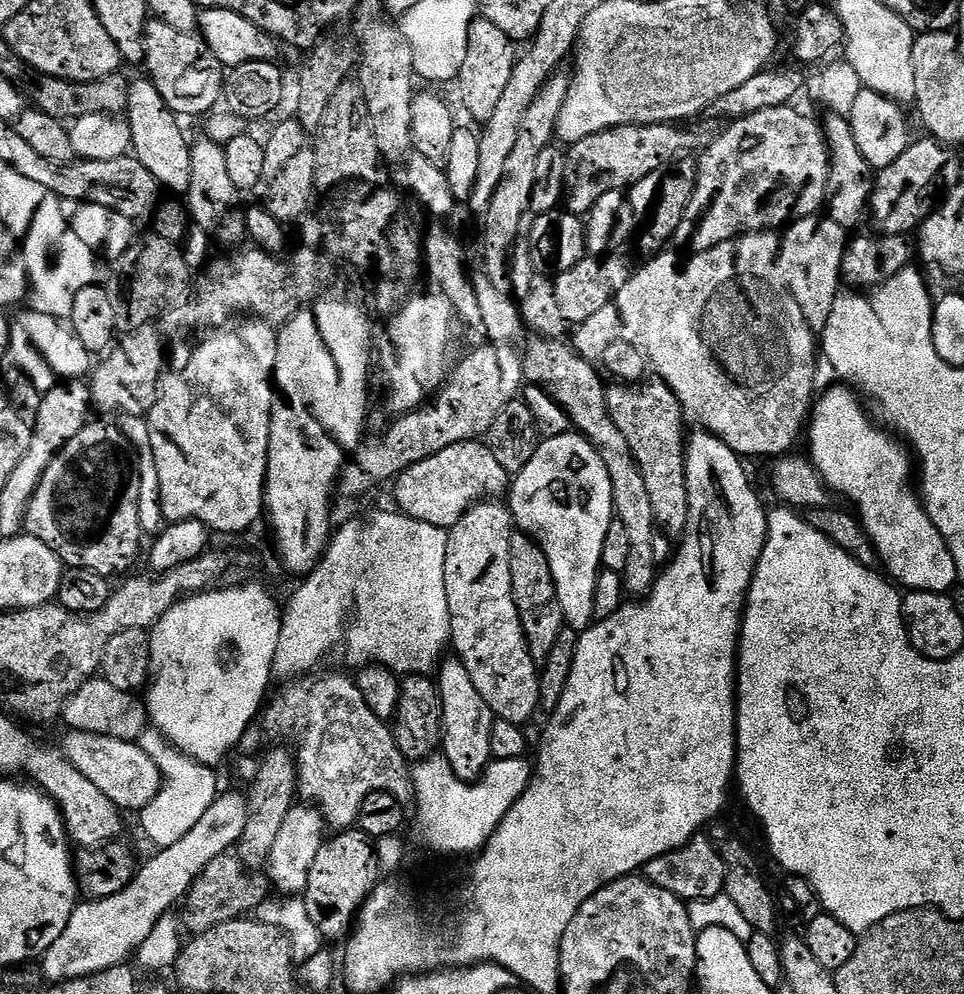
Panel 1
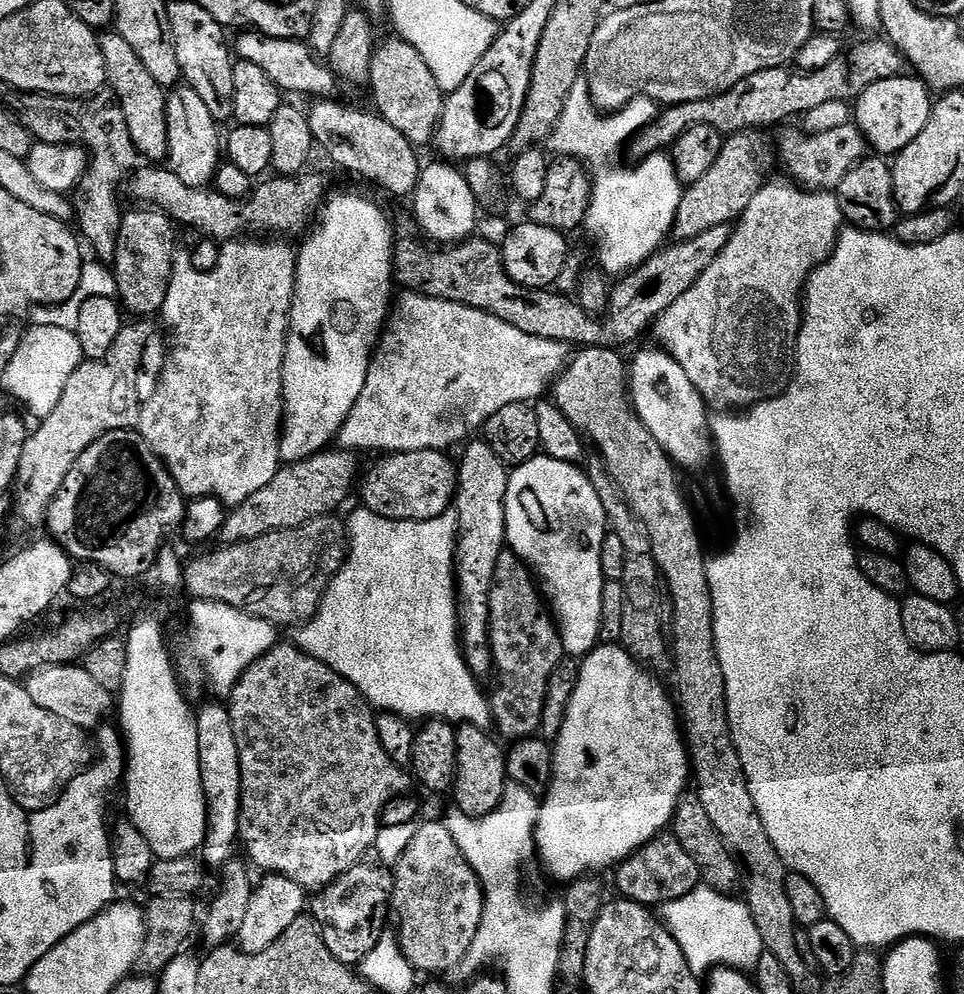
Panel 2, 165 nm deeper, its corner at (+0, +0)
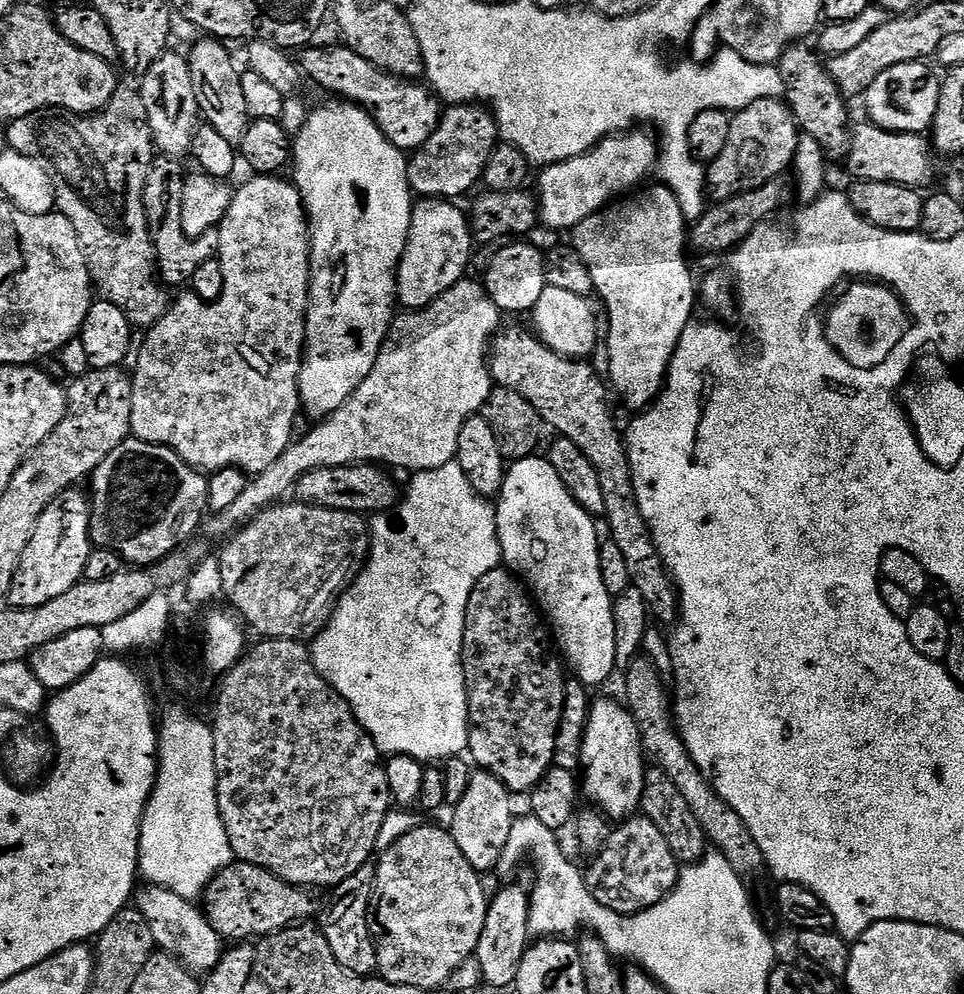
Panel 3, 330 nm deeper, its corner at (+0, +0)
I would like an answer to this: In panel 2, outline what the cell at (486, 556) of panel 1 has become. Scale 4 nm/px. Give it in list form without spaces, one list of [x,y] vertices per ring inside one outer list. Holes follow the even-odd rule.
[[[472,438],[463,445],[464,457],[459,457],[458,460],[458,483],[456,485],[456,498],[454,501],[454,511],[458,517],[458,539],[456,542],[456,566],[454,575],[456,578],[456,590],[458,593],[458,616],[462,621],[462,651],[464,660],[468,663],[468,669],[473,676],[483,678],[483,676],[491,677],[494,669],[492,667],[492,634],[490,631],[490,614],[488,613],[488,595],[492,589],[494,582],[494,570],[498,566],[498,554],[502,554],[506,550],[506,537],[504,531],[506,530],[506,490],[508,489],[508,477],[510,475],[509,465],[502,462],[502,458],[498,458],[498,454],[494,454],[494,450],[490,450],[490,446],[483,440],[483,438]]]

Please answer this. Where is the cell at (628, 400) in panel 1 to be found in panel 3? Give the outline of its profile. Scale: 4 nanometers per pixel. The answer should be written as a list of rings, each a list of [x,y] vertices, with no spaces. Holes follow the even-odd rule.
[[[507,328],[497,332],[490,344],[490,367],[493,381],[501,388],[509,388],[522,394],[522,398],[526,398],[526,402],[530,402],[530,406],[538,410],[538,414],[551,431],[553,428],[556,434],[570,438],[570,442],[574,442],[574,446],[578,446],[578,450],[582,450],[582,454],[590,458],[590,463],[594,465],[594,470],[598,470],[598,478],[602,478],[602,486],[606,490],[606,502],[608,503],[606,521],[608,520],[608,528],[612,531],[609,532],[610,539],[616,543],[618,550],[622,550],[626,558],[626,566],[630,566],[632,587],[642,590],[642,598],[646,598],[649,613],[655,619],[657,616],[662,623],[669,624],[669,626],[675,625],[680,615],[678,589],[672,577],[669,576],[668,569],[664,567],[664,560],[656,548],[655,541],[652,540],[652,531],[648,529],[648,523],[644,521],[640,506],[636,501],[626,440],[622,435],[622,428],[616,425],[616,420],[612,417],[612,404],[608,401],[610,388],[605,377],[601,373],[600,377],[588,365],[587,359],[551,352],[544,345],[544,341],[529,329],[528,333],[524,328]]]

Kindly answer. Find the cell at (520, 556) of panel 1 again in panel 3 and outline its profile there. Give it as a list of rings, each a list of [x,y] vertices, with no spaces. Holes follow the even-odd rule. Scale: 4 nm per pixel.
[[[501,566],[482,574],[482,578],[478,578],[478,582],[470,594],[470,602],[466,606],[462,666],[464,667],[464,681],[466,682],[466,694],[468,695],[468,752],[470,753],[471,763],[477,769],[494,774],[494,778],[498,778],[503,782],[509,792],[513,794],[519,794],[519,792],[531,793],[537,782],[547,774],[549,768],[553,767],[554,742],[558,738],[558,726],[560,725],[562,706],[564,705],[566,668],[554,647],[549,625],[546,623],[545,617],[538,611],[529,589],[522,583],[521,577],[507,567]]]

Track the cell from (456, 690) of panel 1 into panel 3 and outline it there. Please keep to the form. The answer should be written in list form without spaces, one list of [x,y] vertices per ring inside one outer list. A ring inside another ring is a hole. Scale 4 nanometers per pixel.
[[[476,770],[470,778],[470,786],[466,786],[462,802],[454,805],[456,817],[450,823],[450,831],[454,842],[458,842],[458,850],[466,854],[466,862],[470,862],[476,872],[487,874],[491,868],[495,869],[499,865],[506,850],[506,842],[510,842],[514,819],[512,800],[513,793],[498,778],[494,778],[494,774]]]

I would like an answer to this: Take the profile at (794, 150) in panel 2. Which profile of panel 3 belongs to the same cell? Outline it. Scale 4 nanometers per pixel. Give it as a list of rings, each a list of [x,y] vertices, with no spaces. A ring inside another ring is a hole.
[[[871,122],[855,125],[852,128],[852,141],[848,147],[846,163],[848,172],[853,181],[865,180],[866,182],[894,182],[907,188],[923,189],[923,184],[928,184],[936,176],[936,160],[934,149],[923,135],[915,132],[891,132]]]

